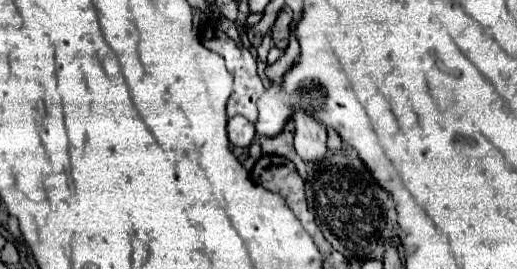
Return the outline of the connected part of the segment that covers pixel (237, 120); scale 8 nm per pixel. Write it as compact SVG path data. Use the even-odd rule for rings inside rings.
M240 115L232 117L228 121L228 139L236 147L248 147L254 139L254 125Z

